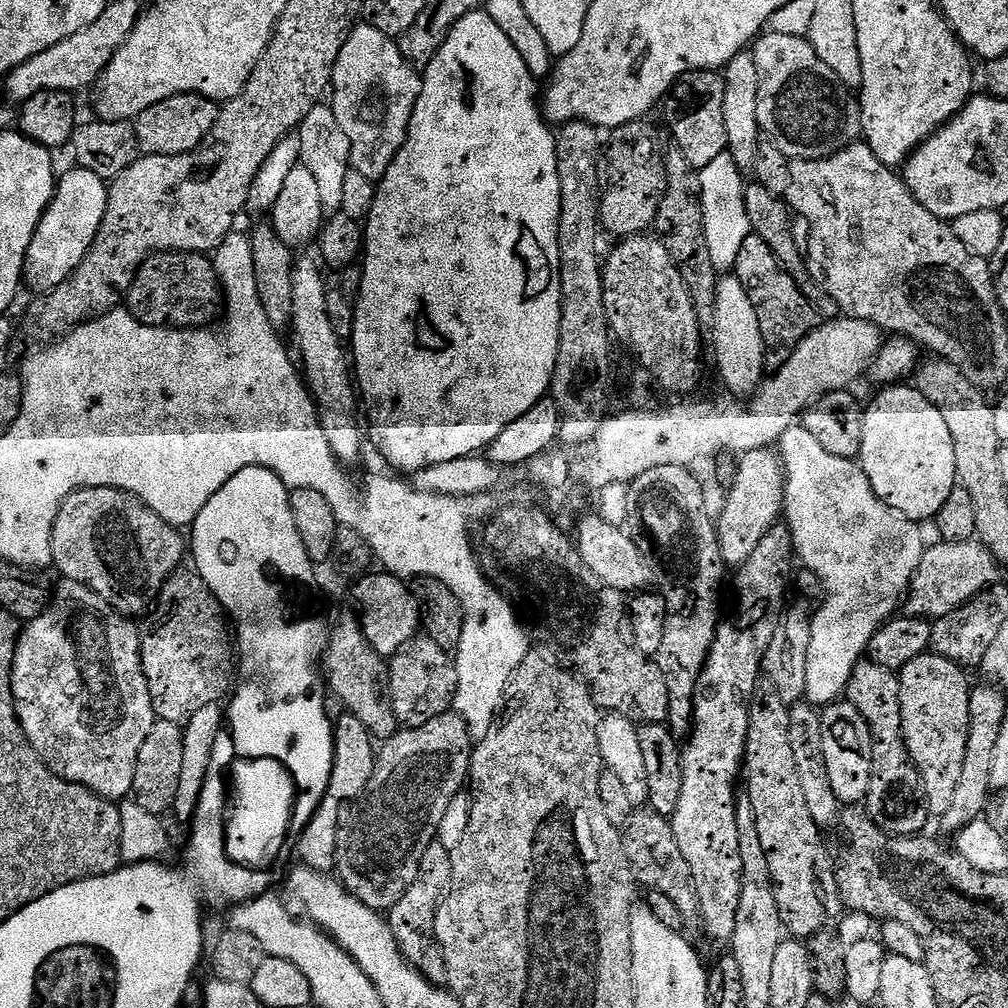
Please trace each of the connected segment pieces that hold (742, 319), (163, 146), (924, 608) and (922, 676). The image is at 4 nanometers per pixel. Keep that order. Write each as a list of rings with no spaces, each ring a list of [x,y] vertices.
[[[734,274],[721,275],[717,282],[717,310],[714,311],[714,324],[710,335],[716,343],[716,368],[720,371],[725,386],[732,391],[729,393],[740,398],[755,393],[766,376],[764,335],[760,329],[756,308],[742,282]]]
[[[183,92],[158,102],[156,106],[150,106],[150,110],[134,121],[141,153],[144,156],[177,156],[183,152],[192,152],[204,142],[210,129],[216,126],[221,110],[217,101],[199,96],[196,92]]]
[[[973,538],[966,542],[936,542],[936,545],[925,547],[924,557],[918,562],[916,573],[912,576],[910,583],[910,591],[906,596],[906,608],[913,617],[923,618],[939,618],[950,614],[956,608],[967,602],[970,598],[974,598],[982,588],[987,588],[990,584],[1001,583],[1002,576],[1001,565],[997,564],[995,558],[990,554],[990,550],[986,545],[980,543],[979,540]]]
[[[923,654],[914,658],[898,672],[900,677],[900,705],[902,706],[902,730],[904,741],[912,755],[912,764],[920,771],[920,783],[929,813],[939,818],[950,810],[958,778],[962,775],[962,758],[966,758],[966,738],[970,730],[969,673],[960,665],[935,654]]]

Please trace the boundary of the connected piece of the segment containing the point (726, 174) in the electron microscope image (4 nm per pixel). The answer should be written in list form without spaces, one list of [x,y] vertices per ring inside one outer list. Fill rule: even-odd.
[[[731,151],[723,152],[714,158],[710,165],[699,169],[698,173],[706,243],[712,264],[716,266],[717,271],[726,272],[735,267],[744,241],[752,234],[749,214],[746,212],[744,192],[746,182]]]

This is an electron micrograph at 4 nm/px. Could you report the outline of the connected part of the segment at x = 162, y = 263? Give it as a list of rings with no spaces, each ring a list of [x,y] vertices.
[[[196,250],[154,252],[137,267],[136,276],[124,297],[126,310],[136,321],[155,328],[211,325],[222,308],[222,289],[219,271],[205,256]]]

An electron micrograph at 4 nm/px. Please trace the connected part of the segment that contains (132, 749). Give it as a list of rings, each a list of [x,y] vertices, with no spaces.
[[[61,579],[59,583],[52,589],[52,598],[48,607],[43,608],[34,619],[27,621],[20,633],[16,658],[12,667],[12,693],[16,703],[16,713],[30,746],[34,746],[34,750],[47,762],[52,771],[60,773],[63,780],[86,786],[91,792],[102,798],[120,802],[132,796],[134,770],[138,766],[138,750],[142,750],[142,742],[146,742],[146,737],[150,735],[150,730],[157,721],[156,711],[150,702],[150,690],[142,666],[142,654],[140,653],[142,632],[136,629],[136,624],[132,621],[135,619],[110,607],[101,596],[94,594],[86,586],[66,579]]]

